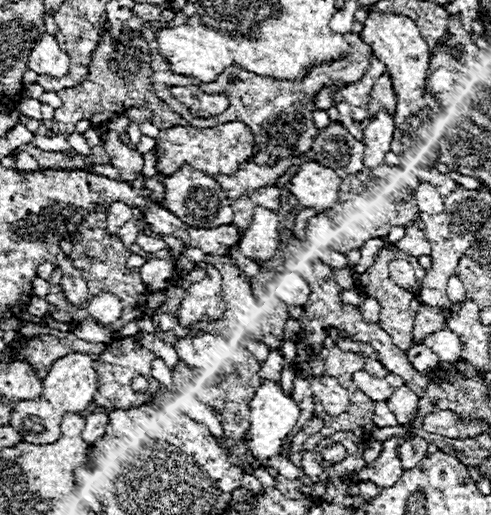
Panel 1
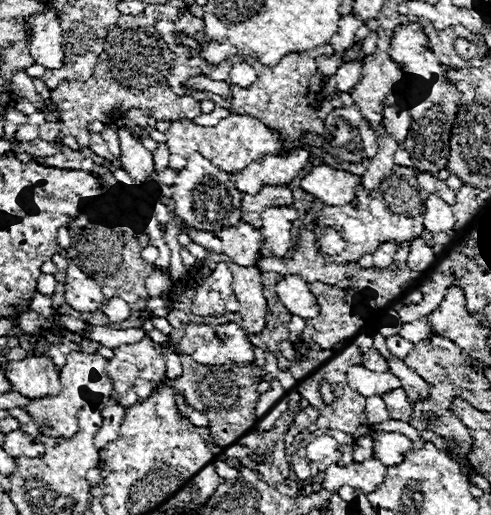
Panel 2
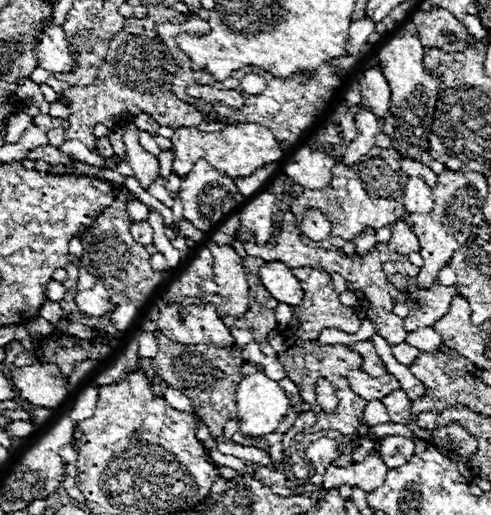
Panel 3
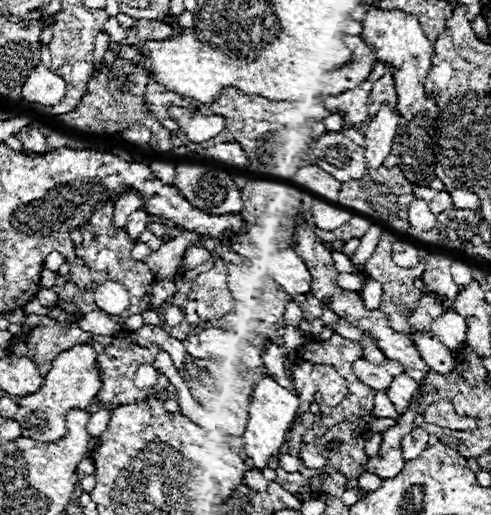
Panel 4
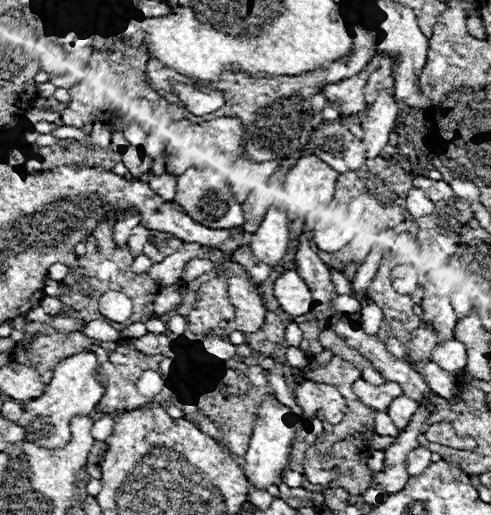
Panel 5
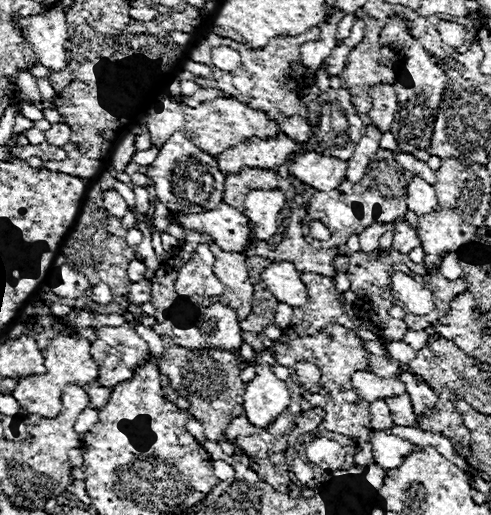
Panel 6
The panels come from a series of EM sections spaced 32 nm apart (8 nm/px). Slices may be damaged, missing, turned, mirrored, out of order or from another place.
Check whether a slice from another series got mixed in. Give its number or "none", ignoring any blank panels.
none

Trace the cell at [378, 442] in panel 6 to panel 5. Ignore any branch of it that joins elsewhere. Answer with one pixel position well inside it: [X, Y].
[418, 460]

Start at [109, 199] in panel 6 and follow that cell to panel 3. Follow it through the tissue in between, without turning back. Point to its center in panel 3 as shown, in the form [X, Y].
[143, 233]

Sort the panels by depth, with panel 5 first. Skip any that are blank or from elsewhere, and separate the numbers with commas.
5, 4, 1, 3, 2, 6

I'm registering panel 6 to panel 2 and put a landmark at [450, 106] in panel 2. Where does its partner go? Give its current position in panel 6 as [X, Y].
[435, 91]

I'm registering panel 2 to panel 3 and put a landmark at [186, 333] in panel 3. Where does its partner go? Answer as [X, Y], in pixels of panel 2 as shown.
[210, 356]

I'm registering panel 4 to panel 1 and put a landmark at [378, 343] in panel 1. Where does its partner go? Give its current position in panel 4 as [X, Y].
[380, 328]

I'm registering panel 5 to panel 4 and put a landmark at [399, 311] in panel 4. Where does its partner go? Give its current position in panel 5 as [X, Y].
[398, 336]

